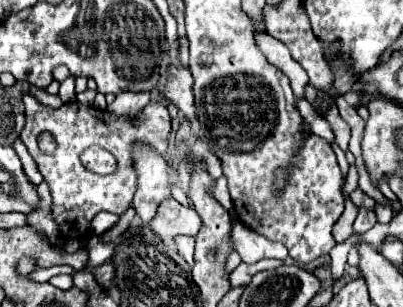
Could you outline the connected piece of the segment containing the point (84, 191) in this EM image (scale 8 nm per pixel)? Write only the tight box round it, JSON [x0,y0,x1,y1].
[21,91,171,237]

